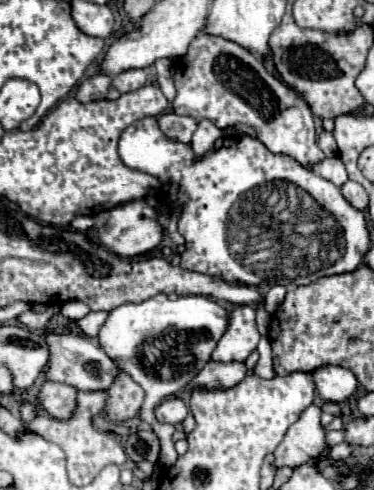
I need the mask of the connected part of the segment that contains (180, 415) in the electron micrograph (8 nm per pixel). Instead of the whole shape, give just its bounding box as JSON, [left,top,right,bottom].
[154,397,188,423]

